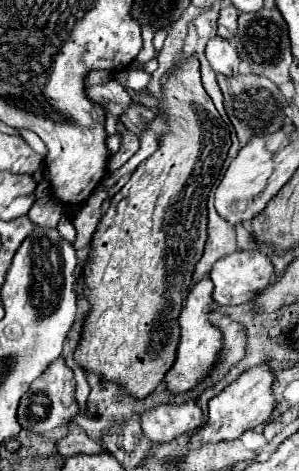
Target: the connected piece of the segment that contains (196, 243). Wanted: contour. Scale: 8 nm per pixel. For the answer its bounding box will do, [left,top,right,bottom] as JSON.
[73,57,231,399]

